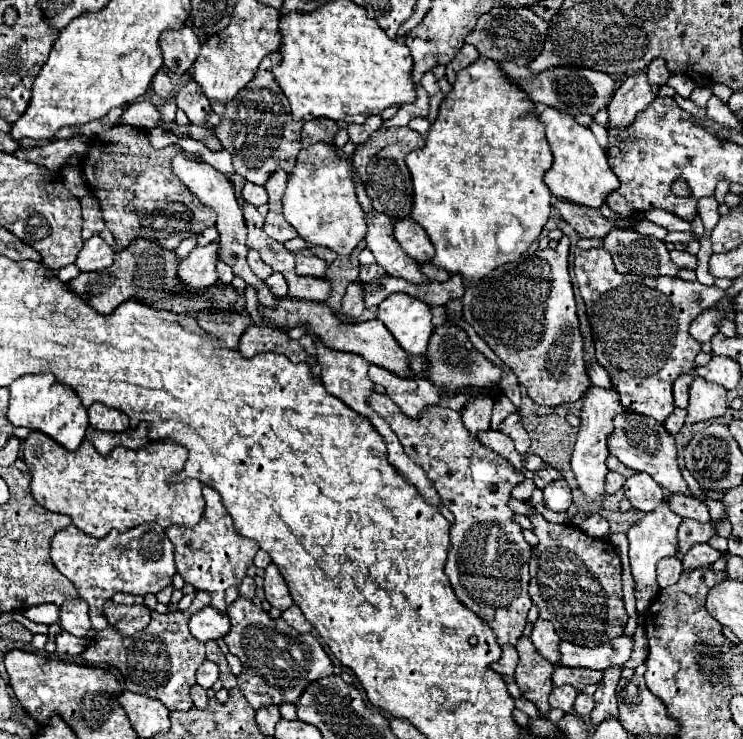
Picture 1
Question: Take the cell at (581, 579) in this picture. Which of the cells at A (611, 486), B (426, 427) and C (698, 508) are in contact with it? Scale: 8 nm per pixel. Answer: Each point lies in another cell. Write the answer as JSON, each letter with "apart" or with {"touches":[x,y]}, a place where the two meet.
{"A":"apart","B":{"touches":[529,577]},"C":"apart"}

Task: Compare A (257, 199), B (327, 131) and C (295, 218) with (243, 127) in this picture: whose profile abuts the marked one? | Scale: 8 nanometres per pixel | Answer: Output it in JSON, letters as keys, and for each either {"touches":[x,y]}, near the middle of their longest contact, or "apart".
{"A":{"touches":[255,183]},"B":{"touches":[300,135]},"C":{"touches":[296,159]}}

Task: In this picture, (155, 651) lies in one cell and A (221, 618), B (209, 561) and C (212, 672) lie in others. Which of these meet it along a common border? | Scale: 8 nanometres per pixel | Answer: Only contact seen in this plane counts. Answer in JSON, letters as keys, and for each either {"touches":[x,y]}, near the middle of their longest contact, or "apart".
{"A":{"touches":[188,626]},"B":{"touches":[206,591]},"C":{"touches":[197,669]}}

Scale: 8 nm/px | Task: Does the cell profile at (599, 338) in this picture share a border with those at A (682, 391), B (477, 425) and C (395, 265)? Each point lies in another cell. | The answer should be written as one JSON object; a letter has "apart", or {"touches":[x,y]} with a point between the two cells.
{"A":{"touches":[672,386]},"B":"apart","C":"apart"}

